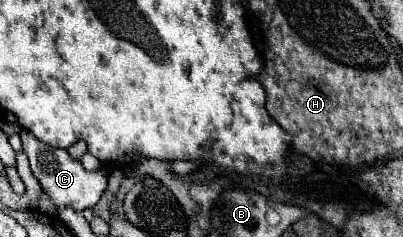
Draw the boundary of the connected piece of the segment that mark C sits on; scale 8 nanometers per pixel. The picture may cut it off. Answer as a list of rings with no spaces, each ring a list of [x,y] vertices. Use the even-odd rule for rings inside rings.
[[[21,131],[19,135],[21,135],[23,151],[29,157],[33,175],[39,179],[41,189],[53,199],[57,209],[69,205],[75,211],[83,211],[83,209],[89,209],[89,207],[97,205],[99,197],[103,195],[103,191],[107,187],[107,177],[109,177],[107,169],[99,167],[97,171],[85,171],[81,161],[73,159],[65,149],[53,149],[53,147],[45,145],[39,139],[35,139],[29,131]]]

